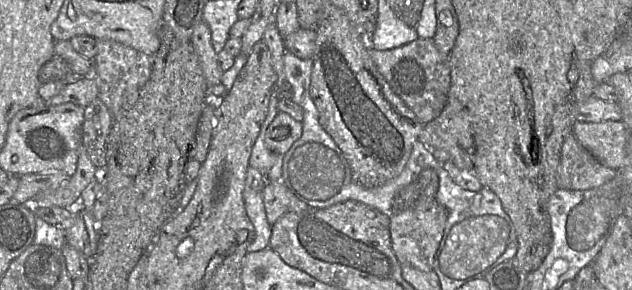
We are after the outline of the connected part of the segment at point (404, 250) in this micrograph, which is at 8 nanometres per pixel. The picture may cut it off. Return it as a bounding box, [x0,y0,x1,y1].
[390,197,448,272]

